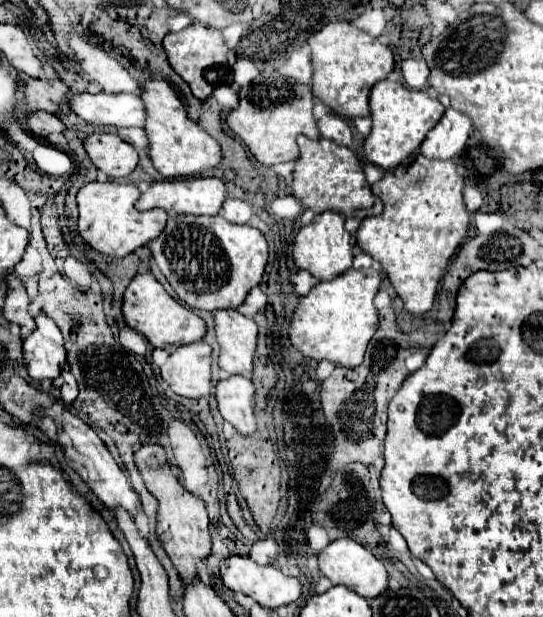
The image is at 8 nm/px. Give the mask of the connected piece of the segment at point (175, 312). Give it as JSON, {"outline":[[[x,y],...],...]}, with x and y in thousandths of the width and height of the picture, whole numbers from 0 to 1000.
{"outline":[[[278,441],[252,444],[227,476],[227,519],[238,532],[260,538],[285,564],[330,564],[333,558],[363,554],[378,545],[378,522],[348,499],[322,489]]]}

